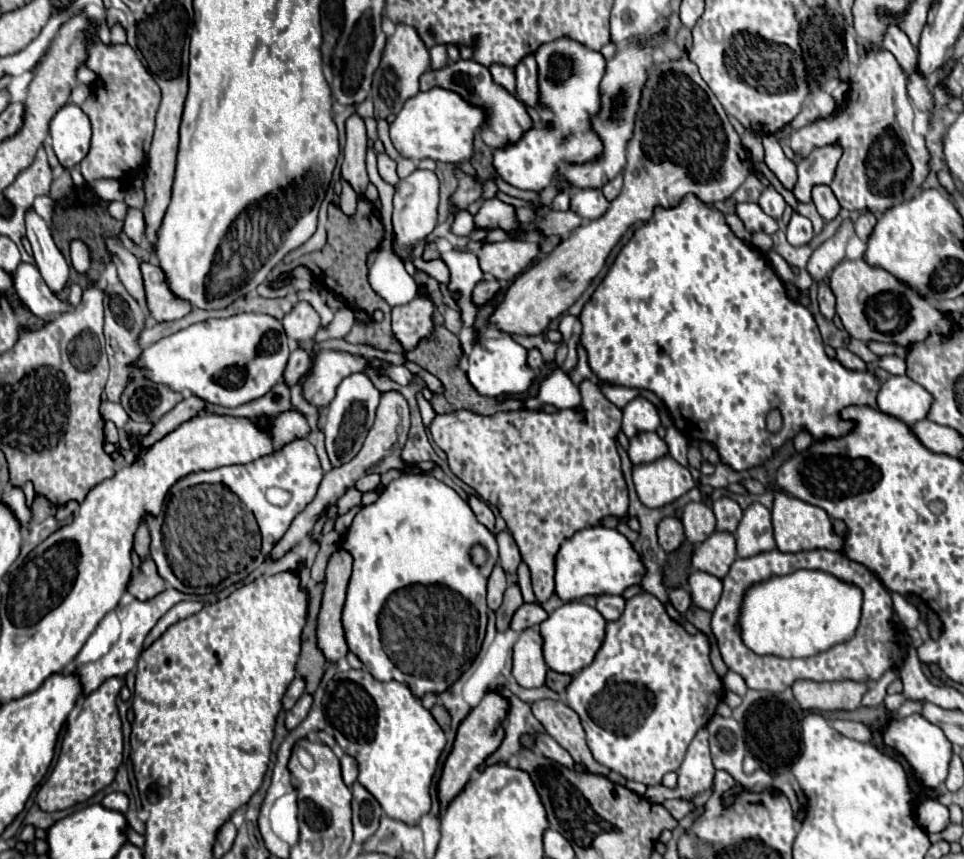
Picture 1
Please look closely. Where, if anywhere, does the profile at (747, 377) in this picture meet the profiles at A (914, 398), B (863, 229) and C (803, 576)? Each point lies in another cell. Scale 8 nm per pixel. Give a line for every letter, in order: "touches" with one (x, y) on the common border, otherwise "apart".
A: touches (876, 396)
B: apart
C: apart

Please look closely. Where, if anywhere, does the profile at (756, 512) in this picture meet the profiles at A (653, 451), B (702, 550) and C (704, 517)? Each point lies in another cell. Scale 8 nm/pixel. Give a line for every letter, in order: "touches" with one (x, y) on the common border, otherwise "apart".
A: apart
B: touches (735, 546)
C: apart

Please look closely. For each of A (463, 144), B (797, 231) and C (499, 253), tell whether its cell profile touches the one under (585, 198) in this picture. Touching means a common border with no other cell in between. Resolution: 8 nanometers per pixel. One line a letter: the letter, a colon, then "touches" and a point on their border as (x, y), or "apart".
A: apart
B: apart
C: apart

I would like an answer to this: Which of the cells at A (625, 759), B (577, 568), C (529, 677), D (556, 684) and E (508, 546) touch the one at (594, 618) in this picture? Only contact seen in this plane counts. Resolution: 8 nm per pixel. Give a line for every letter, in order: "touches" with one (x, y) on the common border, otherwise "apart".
A: touches (595, 653)
B: touches (571, 600)
C: touches (541, 649)
D: touches (560, 672)
E: apart

